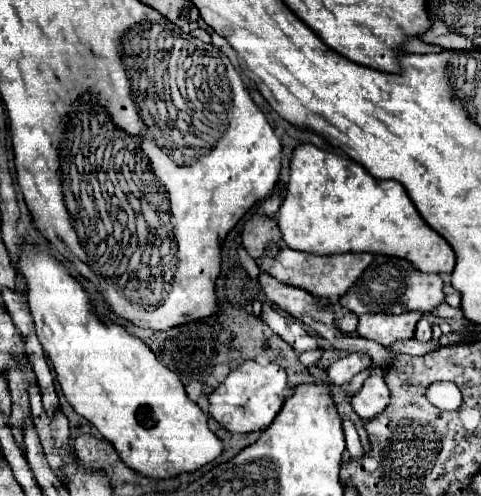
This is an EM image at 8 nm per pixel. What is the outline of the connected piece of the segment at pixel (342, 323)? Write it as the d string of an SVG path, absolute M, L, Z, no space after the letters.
M347 312L347 314L339 320L339 328L341 328L341 332L345 332L345 334L353 334L355 328L357 328L357 314Z

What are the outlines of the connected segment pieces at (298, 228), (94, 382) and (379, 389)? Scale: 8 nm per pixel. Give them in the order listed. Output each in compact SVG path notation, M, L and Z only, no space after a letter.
M301 144L293 150L289 162L291 178L287 184L285 200L279 208L279 228L283 232L283 240L289 248L309 252L309 254L345 254L345 252L373 252L387 254L409 260L419 272L453 272L455 268L455 252L451 246L439 236L433 228L425 224L407 196L405 188L393 180L375 180L371 178L363 166L353 162L351 158L337 156L333 152L321 150L313 144Z
M25 244L19 268L27 282L27 302L35 322L37 338L53 362L67 402L77 414L87 418L103 434L103 438L107 438L117 448L117 452L121 452L121 460L125 460L125 464L129 464L135 472L141 472L141 476L175 478L183 472L199 470L223 452L223 442L209 430L207 414L189 400L179 376L165 368L155 358L155 354L139 338L125 332L125 328L113 322L109 322L109 326L103 324L89 304L87 292L63 264L39 248Z
M371 374L361 390L357 390L351 398L353 410L359 414L361 420L369 420L377 414L381 414L389 404L389 388L381 374Z

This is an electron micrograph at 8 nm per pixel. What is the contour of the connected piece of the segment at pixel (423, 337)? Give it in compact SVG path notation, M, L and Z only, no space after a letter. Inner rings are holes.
M421 318L415 330L415 338L421 342L429 342L431 340L431 324L427 322L427 318Z

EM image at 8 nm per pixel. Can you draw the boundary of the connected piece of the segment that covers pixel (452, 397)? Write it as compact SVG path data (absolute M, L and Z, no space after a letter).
M439 382L429 386L427 394L425 394L431 404L435 404L441 410L457 410L462 404L462 394L455 384L449 382Z

